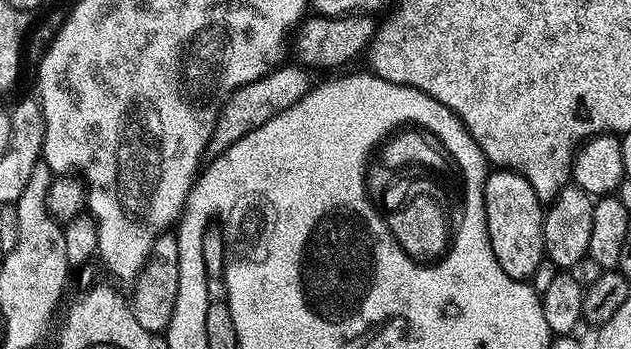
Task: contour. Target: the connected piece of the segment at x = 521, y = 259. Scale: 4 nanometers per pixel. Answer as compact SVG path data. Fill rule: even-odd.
M493 170L485 180L485 209L491 250L495 250L499 266L503 266L503 274L528 281L546 259L543 201L537 197L535 190L531 190L531 182L527 182L527 178L514 172Z

